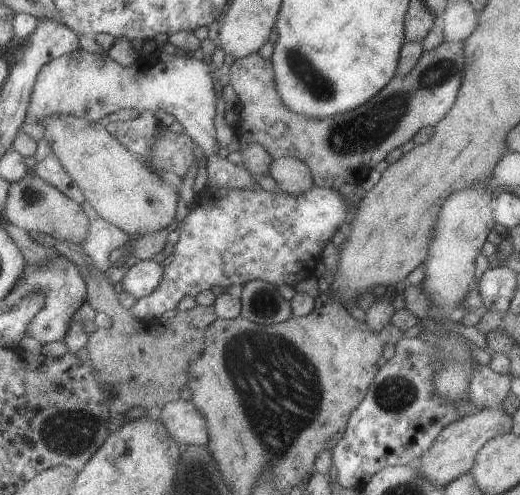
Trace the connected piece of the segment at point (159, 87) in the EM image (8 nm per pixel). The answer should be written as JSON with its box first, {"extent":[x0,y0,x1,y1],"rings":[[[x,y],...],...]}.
{"extent":[25,50,257,188],"rings":[[[74,50],[46,62],[40,68],[30,92],[25,118],[28,122],[37,123],[46,116],[70,114],[87,122],[98,122],[124,108],[152,113],[162,110],[174,116],[184,128],[183,133],[198,145],[206,159],[207,185],[216,188],[254,188],[257,184],[242,164],[234,165],[218,156],[219,145],[213,126],[216,96],[210,73],[212,69],[212,65],[194,59],[189,54],[178,56],[176,53],[164,57],[155,54],[151,65],[139,70],[137,61],[124,67],[116,64],[105,53]]]}

